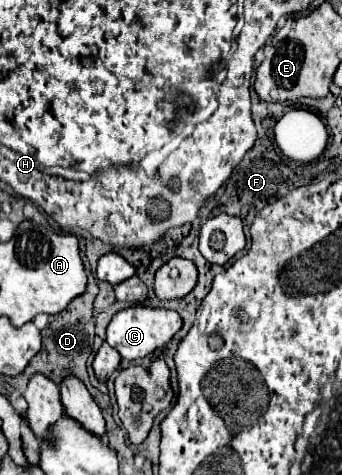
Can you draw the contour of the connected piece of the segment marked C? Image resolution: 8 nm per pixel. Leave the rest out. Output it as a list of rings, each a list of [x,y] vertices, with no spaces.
[[[133,305],[133,307],[127,307],[127,309],[113,315],[113,319],[111,319],[109,327],[107,327],[107,343],[113,349],[117,349],[123,359],[133,361],[133,359],[139,359],[139,357],[147,357],[155,349],[169,343],[169,339],[179,329],[181,329],[181,317],[175,311]]]

